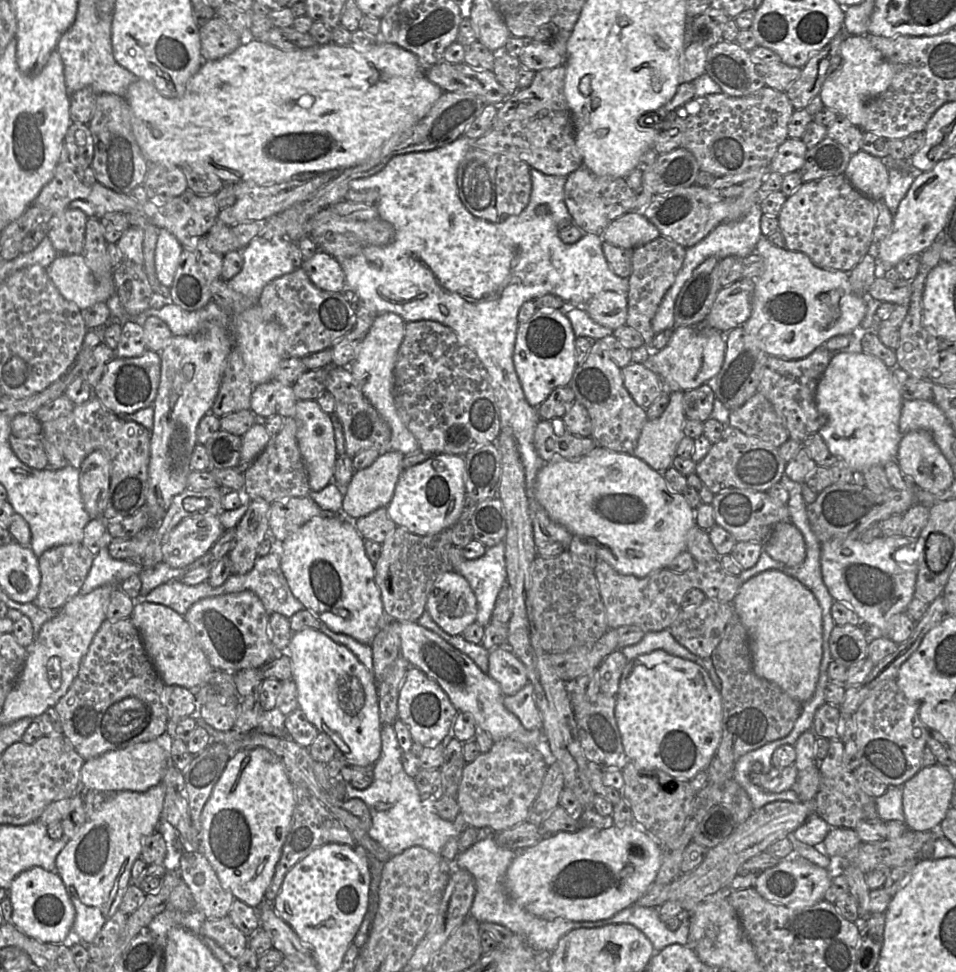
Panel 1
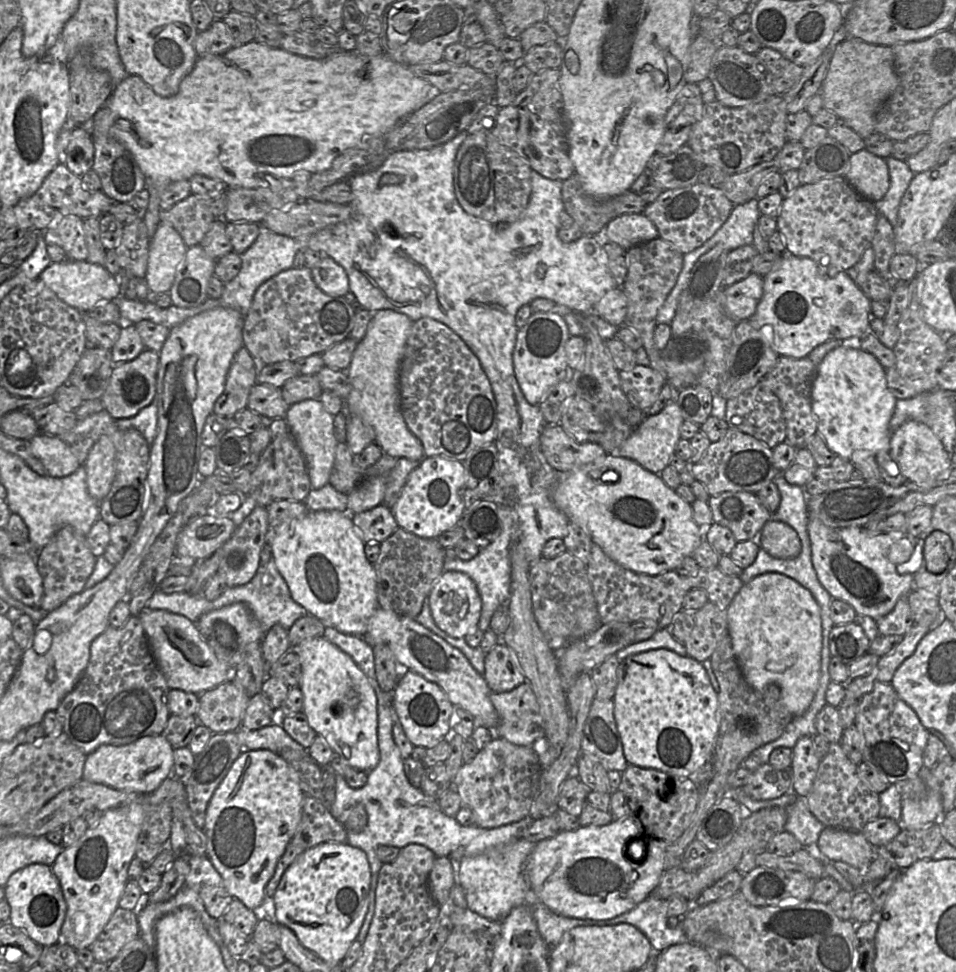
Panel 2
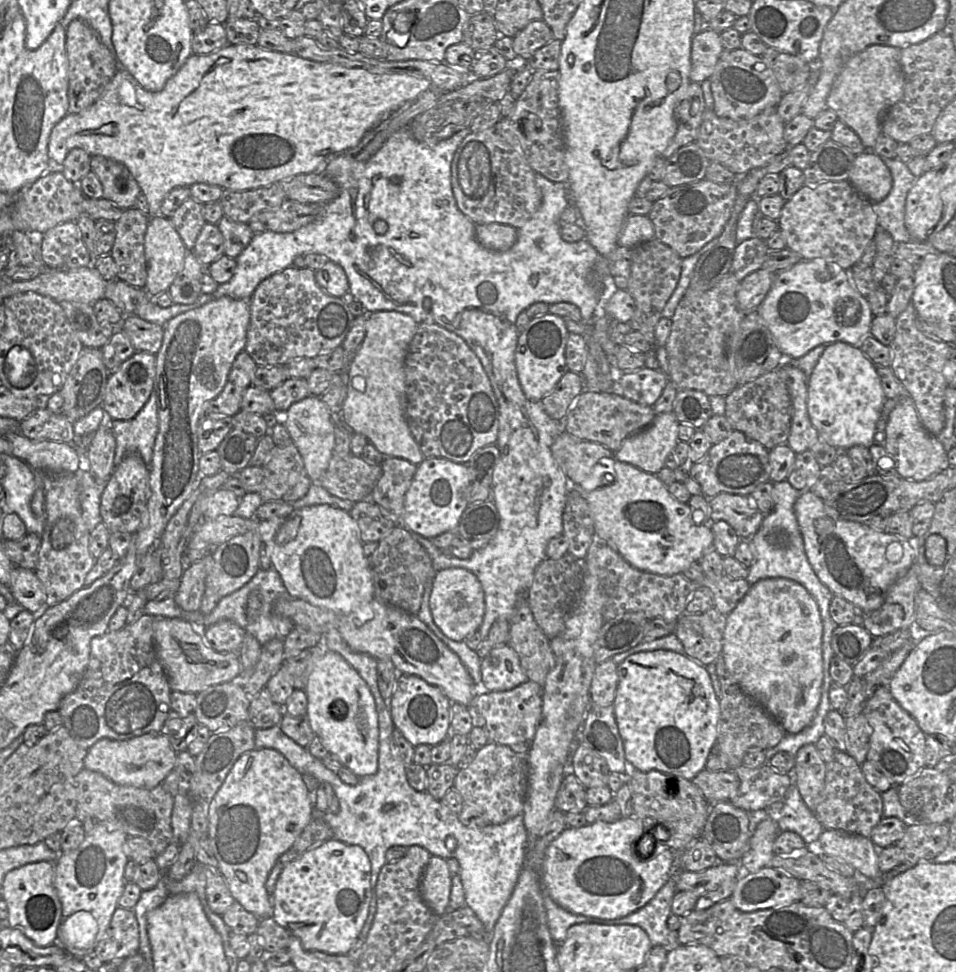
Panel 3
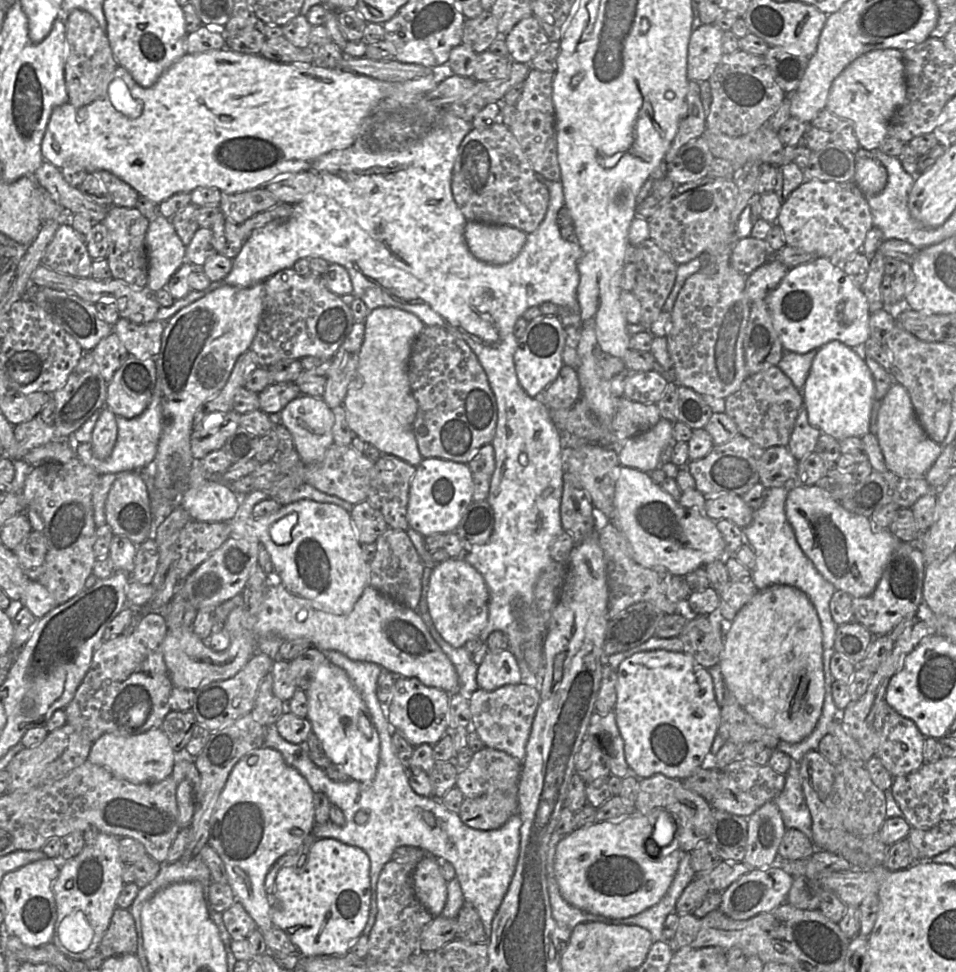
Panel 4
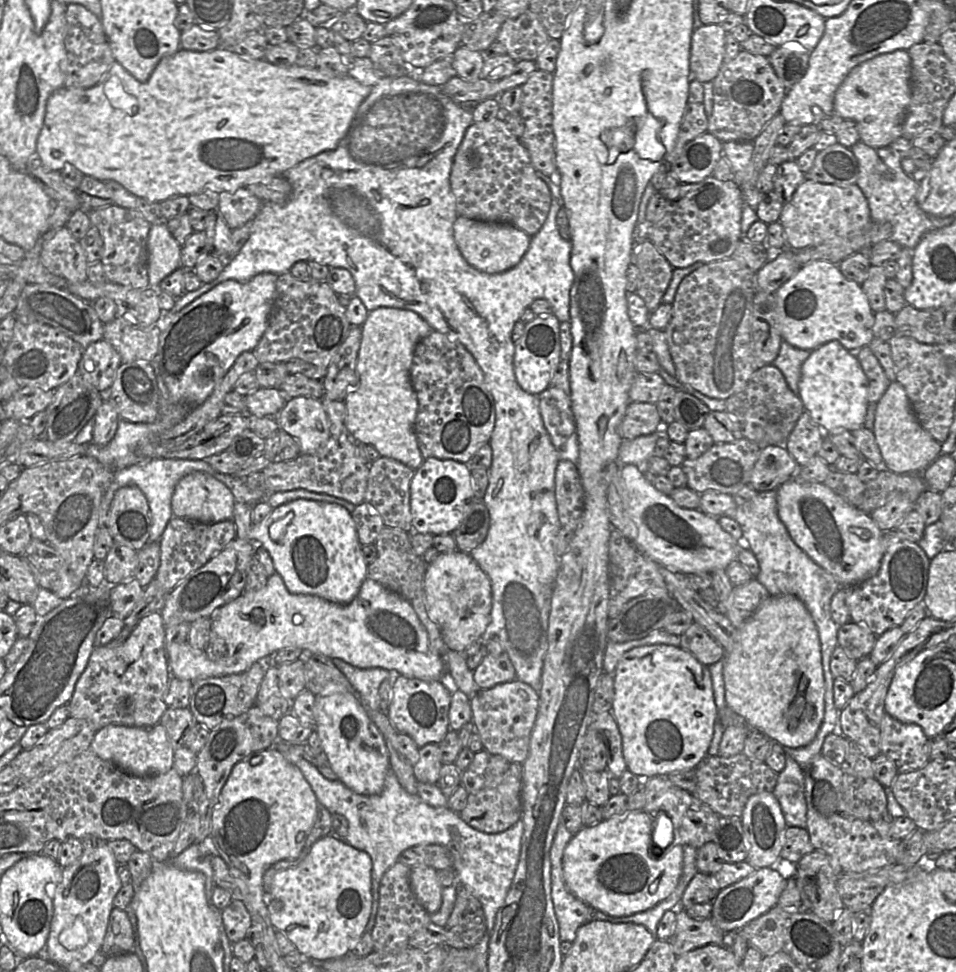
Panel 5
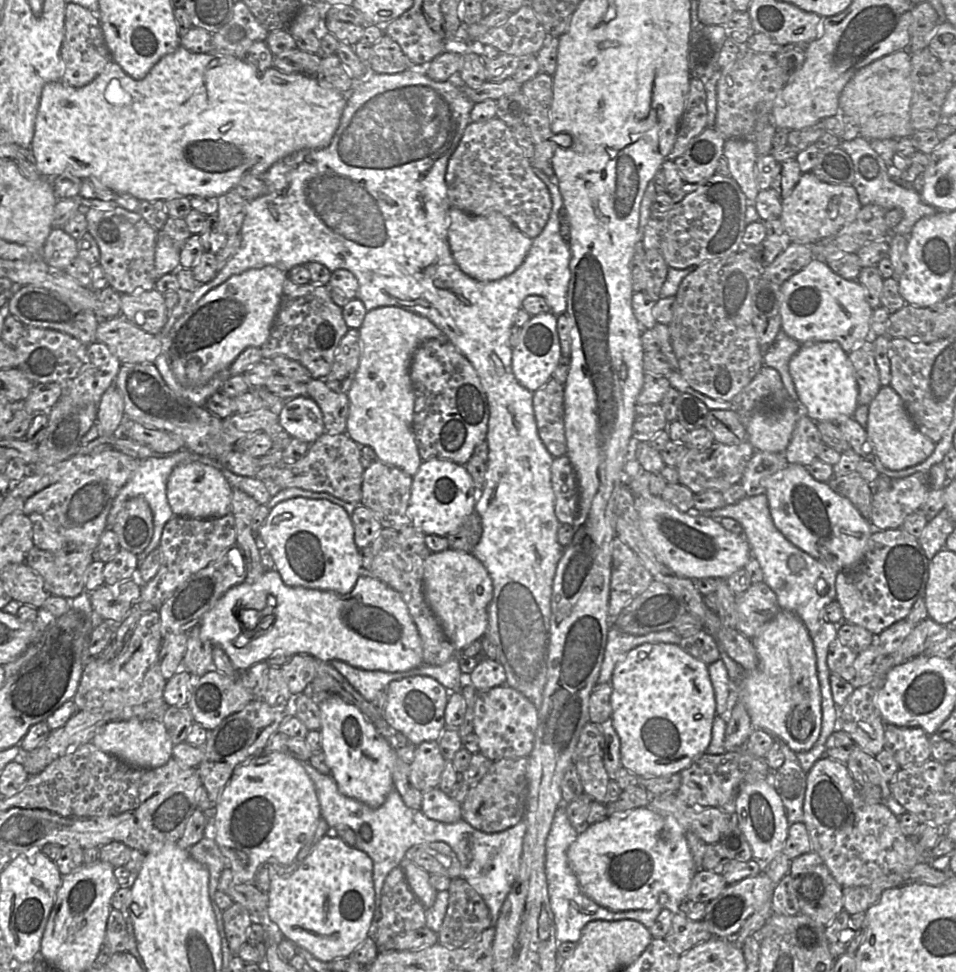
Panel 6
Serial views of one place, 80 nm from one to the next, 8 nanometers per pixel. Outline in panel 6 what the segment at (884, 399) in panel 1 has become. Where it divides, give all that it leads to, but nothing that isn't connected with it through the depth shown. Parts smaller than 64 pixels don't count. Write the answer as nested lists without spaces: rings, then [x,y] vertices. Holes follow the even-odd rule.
[[[836,341],[811,342],[802,344],[789,362],[789,372],[798,395],[798,403],[806,409],[806,415],[814,422],[836,422],[838,419],[852,417],[858,407],[858,385],[853,365],[841,345]]]

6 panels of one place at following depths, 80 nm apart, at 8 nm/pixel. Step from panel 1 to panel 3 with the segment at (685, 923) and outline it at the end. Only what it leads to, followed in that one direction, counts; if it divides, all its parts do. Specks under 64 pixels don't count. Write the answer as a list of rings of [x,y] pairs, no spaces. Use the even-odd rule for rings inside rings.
[[[673,876],[642,908],[614,920],[603,921],[603,925],[637,925],[648,935],[652,946],[671,948],[678,944],[678,931],[667,927],[667,920],[672,914],[671,903],[677,893]]]

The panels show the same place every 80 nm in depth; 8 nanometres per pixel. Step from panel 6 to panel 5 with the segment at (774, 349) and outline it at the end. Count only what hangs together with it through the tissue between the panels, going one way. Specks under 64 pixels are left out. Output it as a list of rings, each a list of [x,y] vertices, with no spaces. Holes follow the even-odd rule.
[[[783,340],[779,354],[772,363],[782,372],[789,388],[796,395],[799,394],[802,365],[810,354],[810,350],[796,348]]]

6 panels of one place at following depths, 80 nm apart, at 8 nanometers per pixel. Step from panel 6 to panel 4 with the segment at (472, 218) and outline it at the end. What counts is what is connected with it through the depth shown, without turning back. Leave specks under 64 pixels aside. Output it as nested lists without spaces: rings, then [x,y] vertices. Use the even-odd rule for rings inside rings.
[[[467,221],[464,237],[474,257],[493,265],[513,261],[527,240],[527,234],[515,227],[477,221]]]

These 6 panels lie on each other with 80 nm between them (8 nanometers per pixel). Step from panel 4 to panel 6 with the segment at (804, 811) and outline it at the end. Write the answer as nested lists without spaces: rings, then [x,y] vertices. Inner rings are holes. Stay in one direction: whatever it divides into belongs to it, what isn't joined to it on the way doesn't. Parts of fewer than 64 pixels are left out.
[[[787,744],[779,745],[779,747],[784,755],[784,763],[773,771],[770,782],[781,798],[788,823],[802,823],[806,773]]]

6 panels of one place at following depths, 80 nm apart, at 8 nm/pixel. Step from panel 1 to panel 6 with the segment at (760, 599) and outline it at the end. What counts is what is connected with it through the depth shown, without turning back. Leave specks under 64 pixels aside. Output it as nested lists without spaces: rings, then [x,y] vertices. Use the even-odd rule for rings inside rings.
[[[780,610],[751,640],[757,652],[758,665],[754,670],[746,672],[745,677],[736,686],[737,702],[745,707],[753,729],[776,736],[794,753],[810,750],[820,735],[822,711],[816,654],[805,624],[795,613]]]

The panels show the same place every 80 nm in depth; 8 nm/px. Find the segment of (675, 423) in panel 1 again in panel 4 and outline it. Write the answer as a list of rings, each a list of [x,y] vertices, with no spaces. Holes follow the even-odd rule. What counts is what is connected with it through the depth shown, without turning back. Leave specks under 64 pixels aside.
[[[661,418],[650,430],[632,437],[618,447],[620,465],[646,473],[659,468],[662,450],[673,440],[673,423]]]

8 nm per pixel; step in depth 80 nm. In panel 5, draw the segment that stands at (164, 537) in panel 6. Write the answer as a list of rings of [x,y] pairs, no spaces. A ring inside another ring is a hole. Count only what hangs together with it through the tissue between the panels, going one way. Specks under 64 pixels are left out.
[[[173,517],[159,540],[161,561],[155,580],[170,593],[183,579],[204,566],[236,538],[236,527],[232,519],[216,523],[202,523]]]

